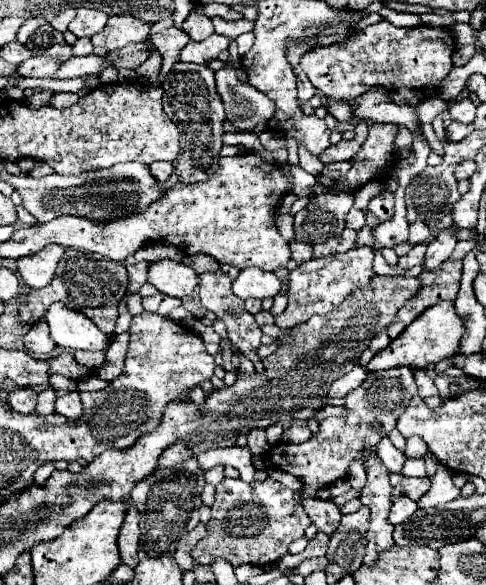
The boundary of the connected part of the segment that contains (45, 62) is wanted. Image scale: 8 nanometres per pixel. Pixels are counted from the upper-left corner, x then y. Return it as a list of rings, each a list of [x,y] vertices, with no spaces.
[[[34,56],[26,60],[22,66],[18,66],[18,72],[26,78],[50,78],[64,60],[52,58],[52,56]]]

